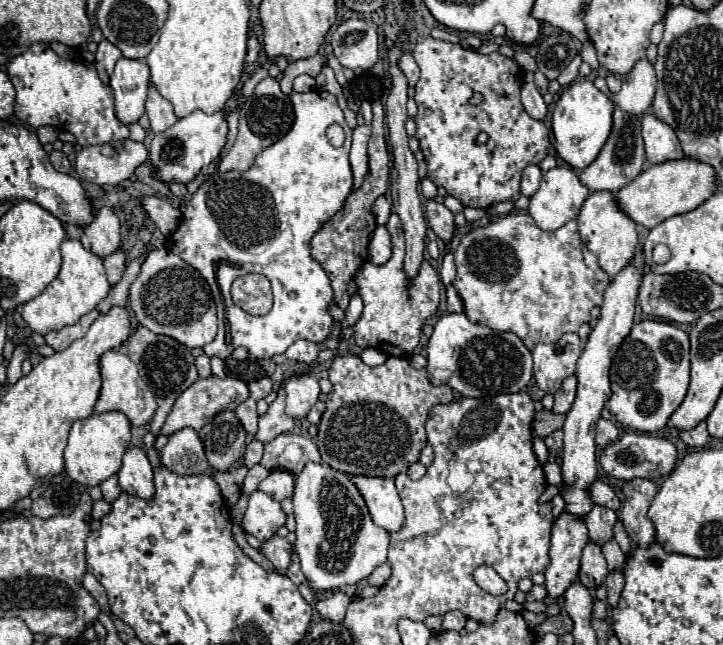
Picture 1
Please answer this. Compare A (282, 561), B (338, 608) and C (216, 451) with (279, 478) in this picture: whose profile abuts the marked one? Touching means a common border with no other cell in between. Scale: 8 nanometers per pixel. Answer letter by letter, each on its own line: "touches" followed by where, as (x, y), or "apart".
A: apart
B: apart
C: apart

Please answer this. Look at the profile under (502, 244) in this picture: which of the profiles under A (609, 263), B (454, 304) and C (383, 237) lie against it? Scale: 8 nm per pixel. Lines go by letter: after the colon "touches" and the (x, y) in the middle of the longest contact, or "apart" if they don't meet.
A: touches (591, 250)
B: touches (459, 296)
C: apart

